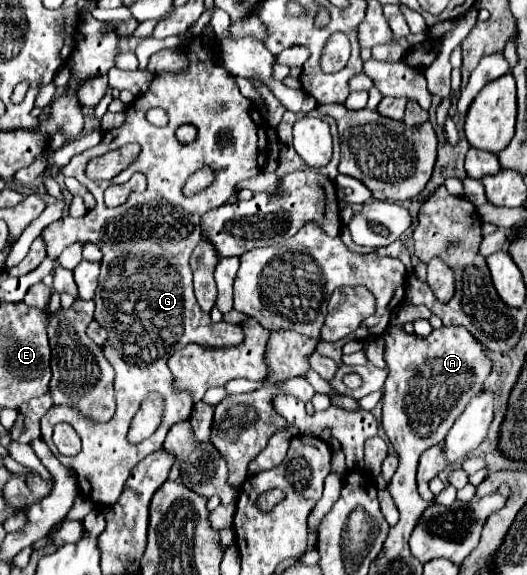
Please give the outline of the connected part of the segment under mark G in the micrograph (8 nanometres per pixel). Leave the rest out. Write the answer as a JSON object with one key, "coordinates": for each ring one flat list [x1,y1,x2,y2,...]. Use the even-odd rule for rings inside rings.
{"coordinates":[[195,37,187,43,183,53,189,57,189,71,153,77,149,89,127,107,125,123,117,129,105,131,97,147,75,155,63,169,63,175,71,175,89,187,97,199,97,207,85,217,63,217,43,231,47,255,51,259,57,259,61,251,75,241,95,243,103,251,99,289,95,291,93,301,97,305,95,321,109,331,103,353,115,369,117,411,107,423,97,423,73,407,51,407,41,419,41,439,49,445,51,453,77,475,81,491,97,505,113,505,119,499,131,469,149,453,163,447,165,435,173,423,189,419,189,409,193,407,189,393,175,393,171,387,167,359,171,357,173,347,197,343,206,349,230,348,241,345,245,337,241,325,231,325,225,321,213,323,211,317,199,309,193,293,189,257,201,239,201,215,223,205,239,181,261,173,267,161,267,121,259,109,255,109,255,105,241,95,235,77,217,63,217,51,213,45,205,43,201,37],[151,107,165,109,169,115,169,125,151,125,145,119,145,113],[185,123,195,125,199,131,193,145,181,145,175,139,175,129],[129,143,141,145,139,159,135,159,117,177,111,181,91,181,85,175,85,167,91,159],[203,165,209,165,215,171,215,181,199,195,187,199,181,193,181,187,187,177],[135,171,145,173,147,189,143,193,131,193,125,205,109,209,103,203,103,191,109,185,127,183],[153,391,165,401,161,425,149,439,139,445,131,445,127,441,129,423,145,397],[61,421,71,423,83,441,83,449,75,457,61,455,53,445,53,427]]}

